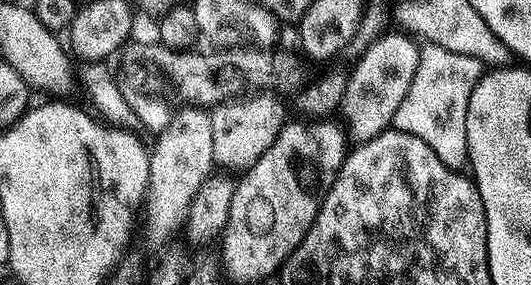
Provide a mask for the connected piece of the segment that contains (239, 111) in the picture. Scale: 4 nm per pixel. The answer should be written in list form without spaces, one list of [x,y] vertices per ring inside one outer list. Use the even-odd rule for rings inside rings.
[[[252,90],[247,94],[237,95],[231,100],[217,104],[210,112],[210,126],[214,137],[214,158],[221,169],[248,169],[266,150],[270,150],[270,142],[278,138],[284,129],[284,104],[272,90]]]

